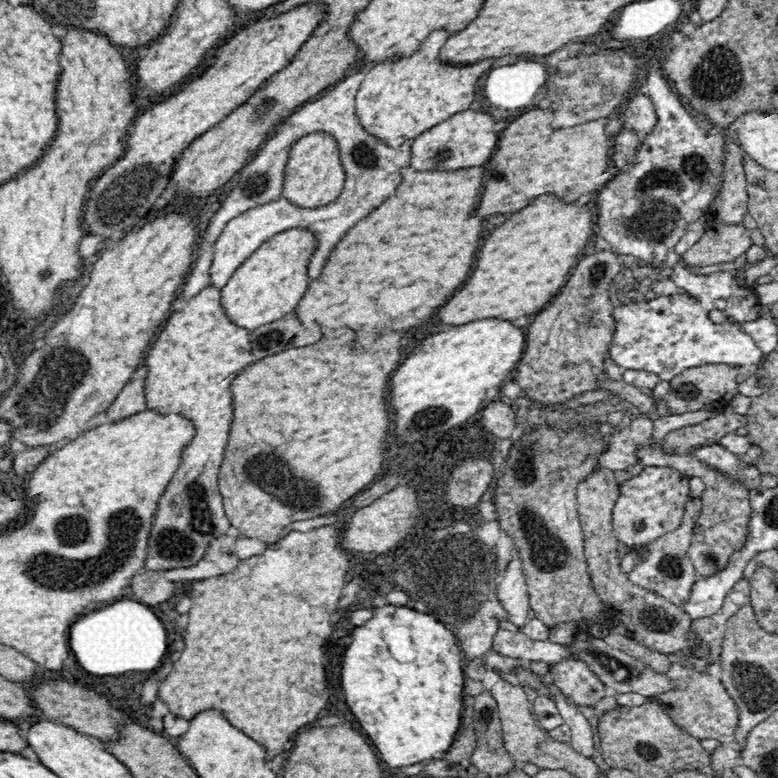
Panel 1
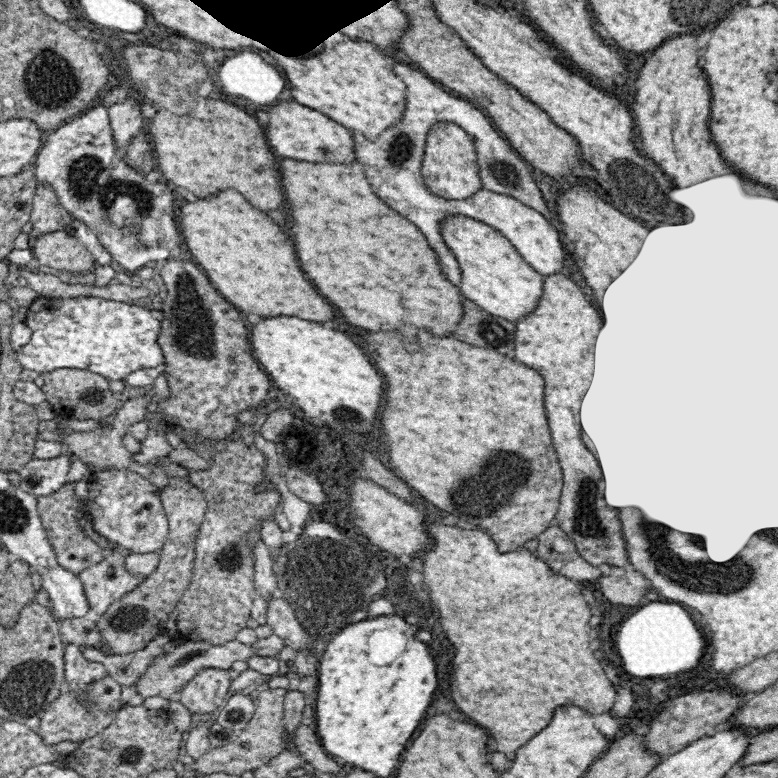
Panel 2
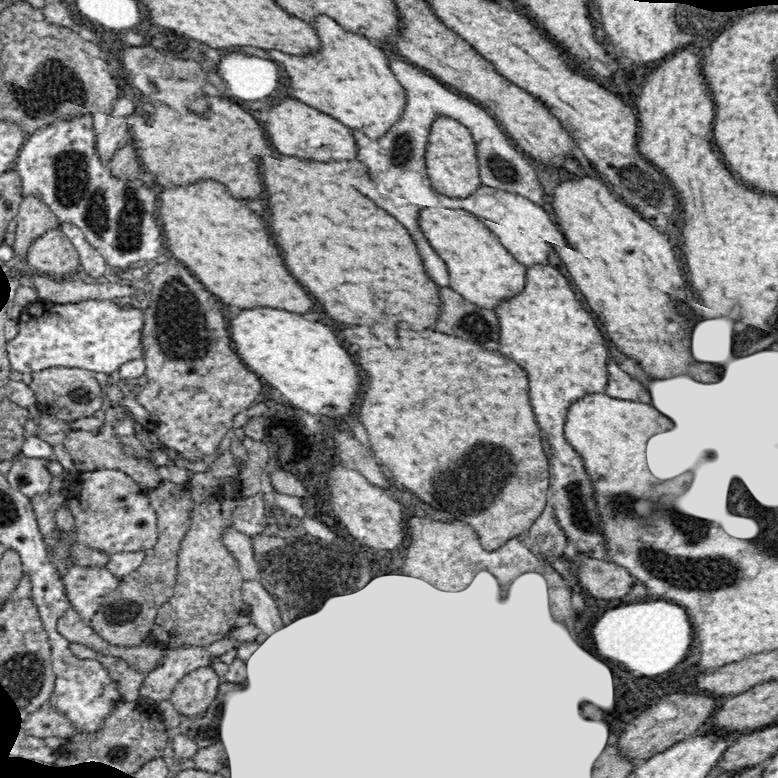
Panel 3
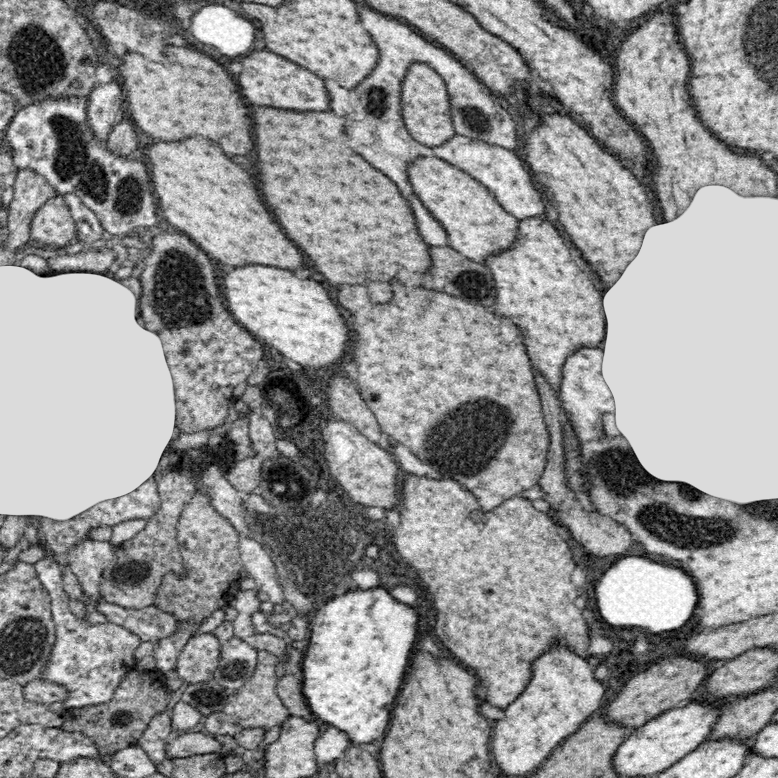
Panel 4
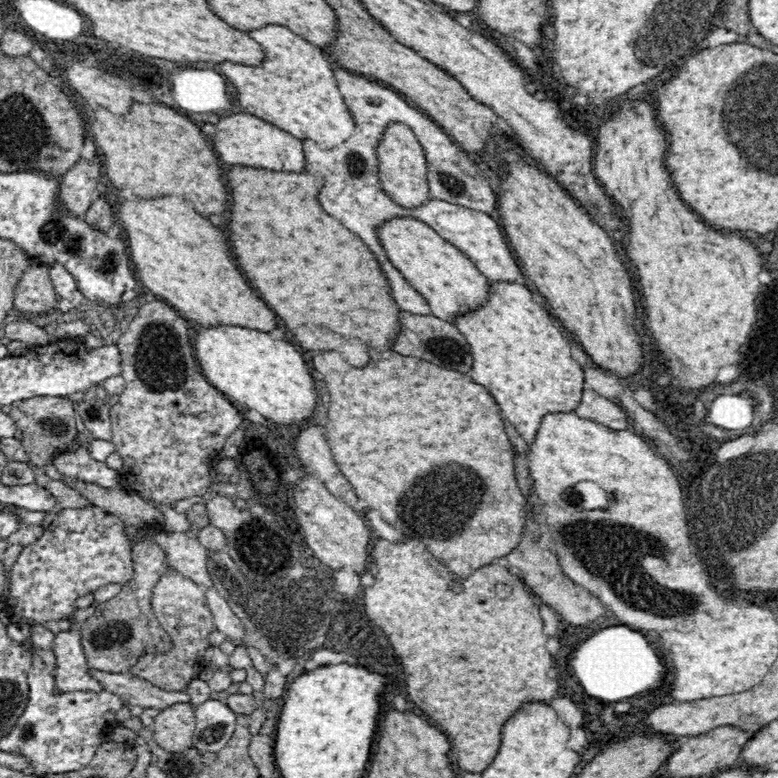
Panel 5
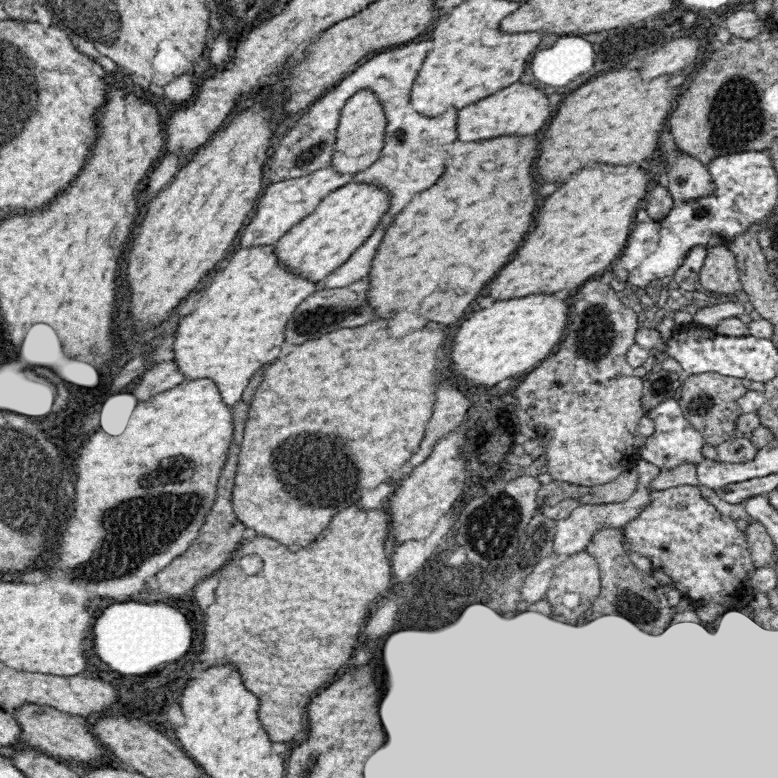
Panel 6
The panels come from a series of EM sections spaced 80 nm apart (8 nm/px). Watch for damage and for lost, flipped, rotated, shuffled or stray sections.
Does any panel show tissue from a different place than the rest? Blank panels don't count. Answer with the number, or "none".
none

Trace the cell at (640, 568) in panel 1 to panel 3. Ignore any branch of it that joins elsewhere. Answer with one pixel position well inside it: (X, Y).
(86, 586)

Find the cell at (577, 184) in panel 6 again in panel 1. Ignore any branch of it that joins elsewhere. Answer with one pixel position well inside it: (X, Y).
(523, 263)

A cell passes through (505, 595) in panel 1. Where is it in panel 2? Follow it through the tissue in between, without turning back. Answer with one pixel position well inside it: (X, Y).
(265, 584)

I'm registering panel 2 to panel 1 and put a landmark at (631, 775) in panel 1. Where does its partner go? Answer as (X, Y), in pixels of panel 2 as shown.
(152, 777)

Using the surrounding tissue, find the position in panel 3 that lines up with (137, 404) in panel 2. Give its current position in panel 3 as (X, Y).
(128, 401)

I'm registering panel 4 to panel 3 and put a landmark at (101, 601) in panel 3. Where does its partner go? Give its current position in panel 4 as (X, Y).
(105, 565)

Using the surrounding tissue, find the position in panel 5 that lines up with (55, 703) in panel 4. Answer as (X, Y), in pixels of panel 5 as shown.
(31, 766)

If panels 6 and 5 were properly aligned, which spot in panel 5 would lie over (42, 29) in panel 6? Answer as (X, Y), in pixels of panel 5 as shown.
(711, 56)

